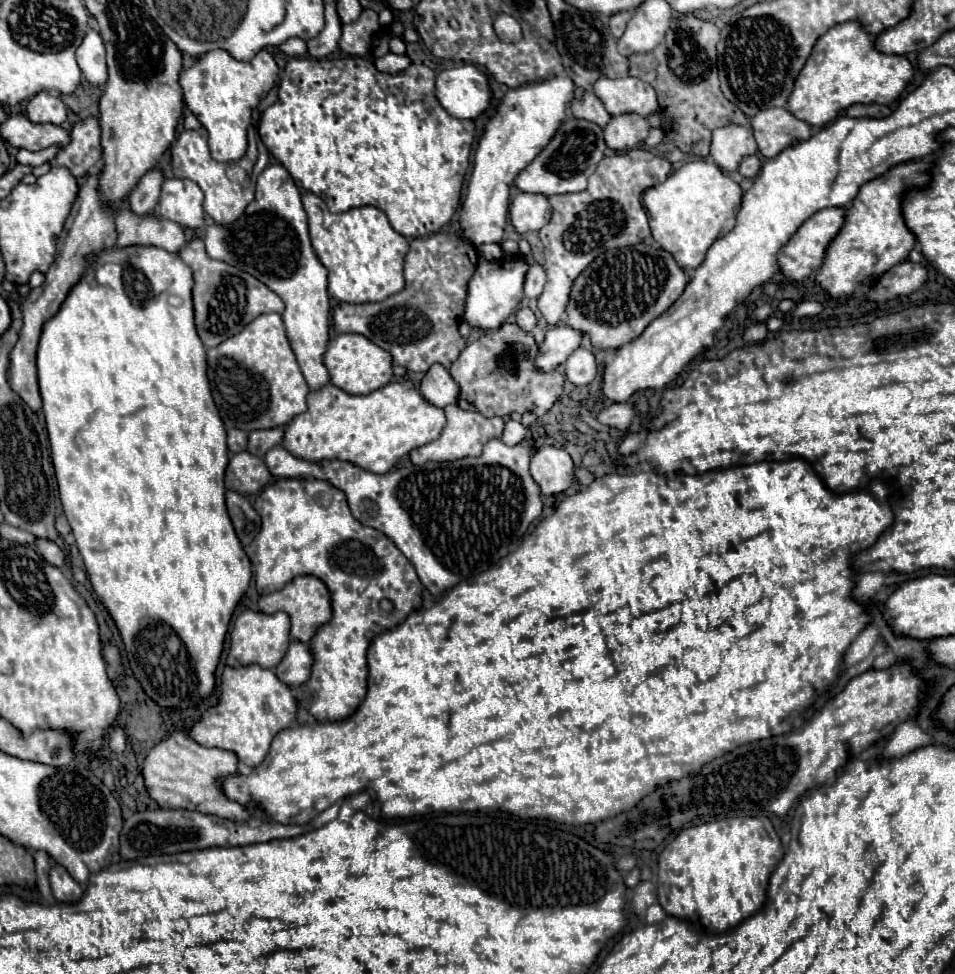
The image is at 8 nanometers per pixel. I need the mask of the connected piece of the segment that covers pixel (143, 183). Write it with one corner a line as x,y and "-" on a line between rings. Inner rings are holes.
156,168
142,176
142,180
136,184
136,188
130,194
130,210
134,214
152,214
156,210
162,180
164,180
162,172

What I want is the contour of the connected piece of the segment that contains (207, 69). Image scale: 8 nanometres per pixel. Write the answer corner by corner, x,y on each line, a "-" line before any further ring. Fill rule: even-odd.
212,50
200,56
192,68
180,74
184,102
200,120
200,124
208,130
208,146
214,160
232,162
246,154
246,130
250,126
252,110
272,90
276,80
278,66
266,50
260,50
248,62
234,60
226,50

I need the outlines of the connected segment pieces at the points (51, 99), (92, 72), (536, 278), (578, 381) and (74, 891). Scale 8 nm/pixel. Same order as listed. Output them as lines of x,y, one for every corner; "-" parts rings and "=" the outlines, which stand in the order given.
38,92
26,106
26,116
34,124
62,124
66,120
66,106
60,98
=
88,30
84,42
76,50
76,60
78,66
84,74
84,78
92,86
104,86
108,80
106,74
106,52
104,52
104,42
96,30
=
532,262
528,274
526,274
526,284
524,284
524,294
528,298
538,298
542,288
544,288
544,282
546,282
546,272
540,264
=
578,348
570,354
570,358
566,360
566,378
574,384
574,386
586,386
594,380
598,372
598,364
596,358
590,350
586,348
=
56,864
50,870
50,884
52,884
54,898
58,902
78,902
80,900
80,894
84,894
82,886
60,864

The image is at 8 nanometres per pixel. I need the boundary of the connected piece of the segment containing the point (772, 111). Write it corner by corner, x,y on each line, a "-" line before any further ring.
768,108
752,118
754,138
764,158
774,158
784,148
792,146
792,140
806,140
812,130
810,124
798,120
788,108

